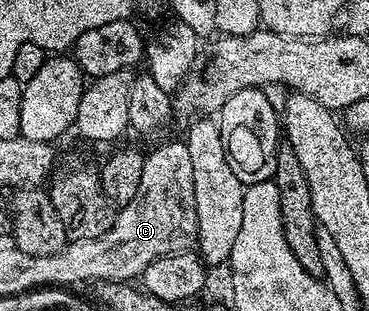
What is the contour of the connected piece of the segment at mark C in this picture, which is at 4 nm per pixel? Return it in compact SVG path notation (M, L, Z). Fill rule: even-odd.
M184 141L178 143L164 143L161 147L150 150L144 156L142 165L142 185L138 185L138 193L134 201L119 208L116 212L114 225L102 237L97 239L78 239L69 242L59 255L44 257L40 263L40 275L48 271L48 279L68 279L72 285L91 281L105 281L108 283L123 283L143 276L144 270L151 262L187 251L197 242L198 213L194 199L194 168L190 161L190 152Z

